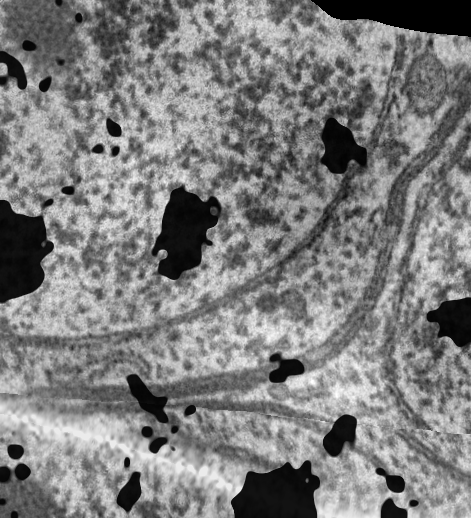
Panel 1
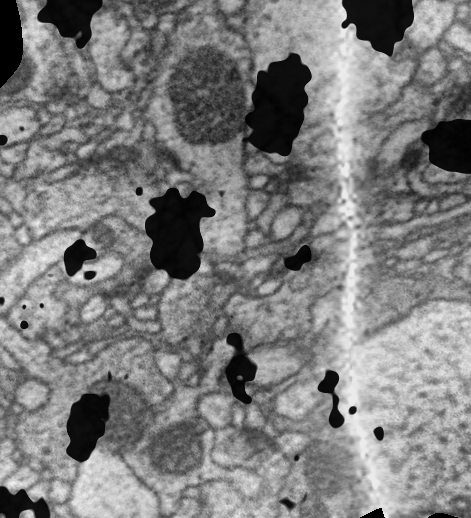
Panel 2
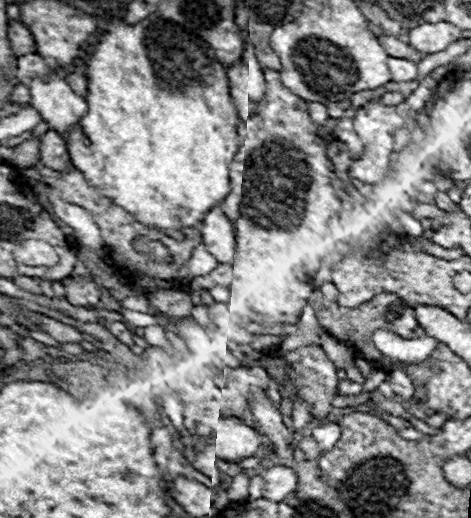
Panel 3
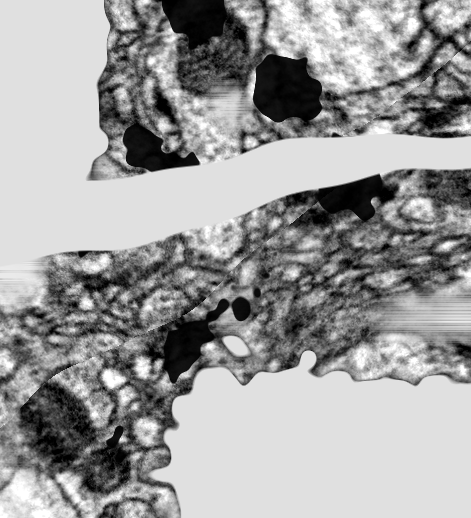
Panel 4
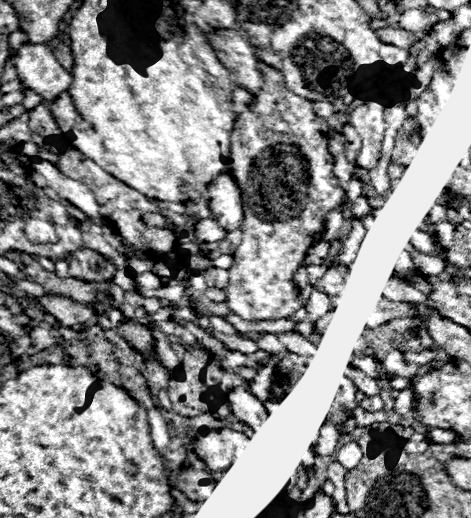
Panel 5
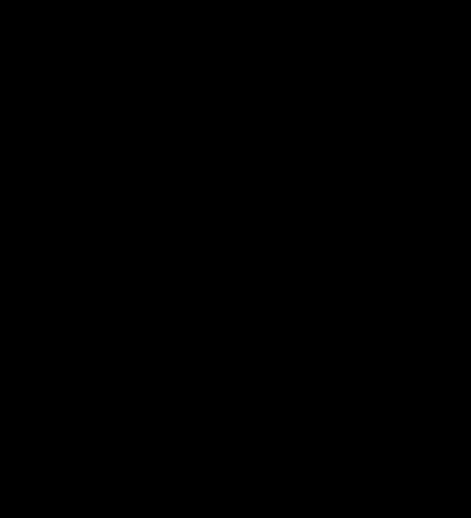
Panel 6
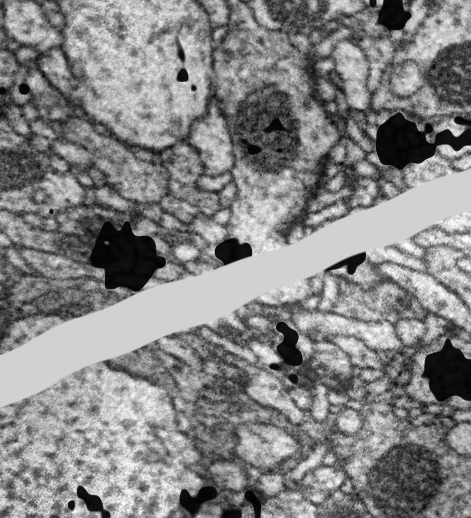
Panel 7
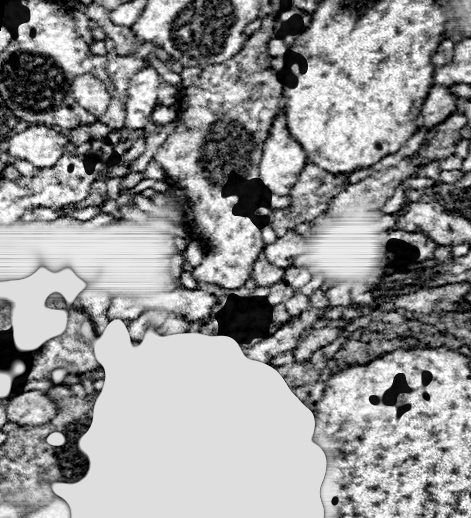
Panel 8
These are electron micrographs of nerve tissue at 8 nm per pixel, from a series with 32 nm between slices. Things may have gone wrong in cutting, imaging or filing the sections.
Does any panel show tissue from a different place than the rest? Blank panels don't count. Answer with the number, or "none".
1

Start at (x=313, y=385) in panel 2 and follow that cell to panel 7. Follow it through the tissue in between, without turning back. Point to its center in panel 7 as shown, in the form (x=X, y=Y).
(x=225, y=475)

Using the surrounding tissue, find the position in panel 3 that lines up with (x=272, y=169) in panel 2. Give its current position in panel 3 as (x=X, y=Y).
(x=207, y=281)

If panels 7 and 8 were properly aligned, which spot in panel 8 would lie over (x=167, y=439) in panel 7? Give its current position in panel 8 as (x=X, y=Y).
(x=325, y=434)

